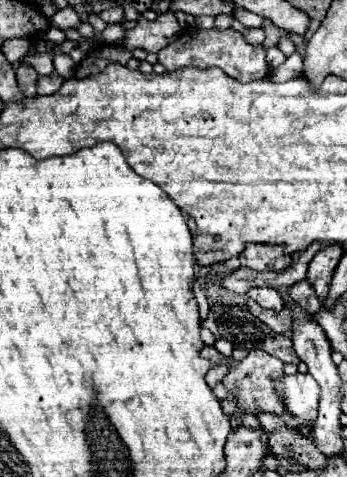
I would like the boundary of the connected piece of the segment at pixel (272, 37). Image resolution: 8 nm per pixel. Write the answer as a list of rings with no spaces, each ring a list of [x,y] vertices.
[[[265,20],[263,30],[265,30],[265,34],[267,34],[267,38],[265,38],[265,42],[263,42],[263,48],[271,48],[271,46],[275,46],[283,34],[289,34],[289,32],[277,28],[277,26],[275,26],[273,22],[269,22],[269,20]]]

